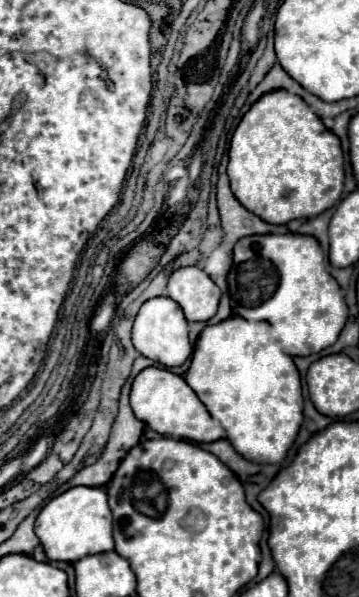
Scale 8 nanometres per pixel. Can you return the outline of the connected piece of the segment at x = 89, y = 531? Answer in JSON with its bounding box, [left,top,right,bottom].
[36,486,114,564]

